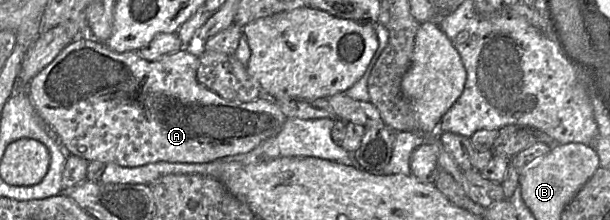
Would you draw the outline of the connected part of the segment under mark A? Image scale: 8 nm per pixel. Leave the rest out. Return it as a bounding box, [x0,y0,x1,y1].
[24,37,287,167]

